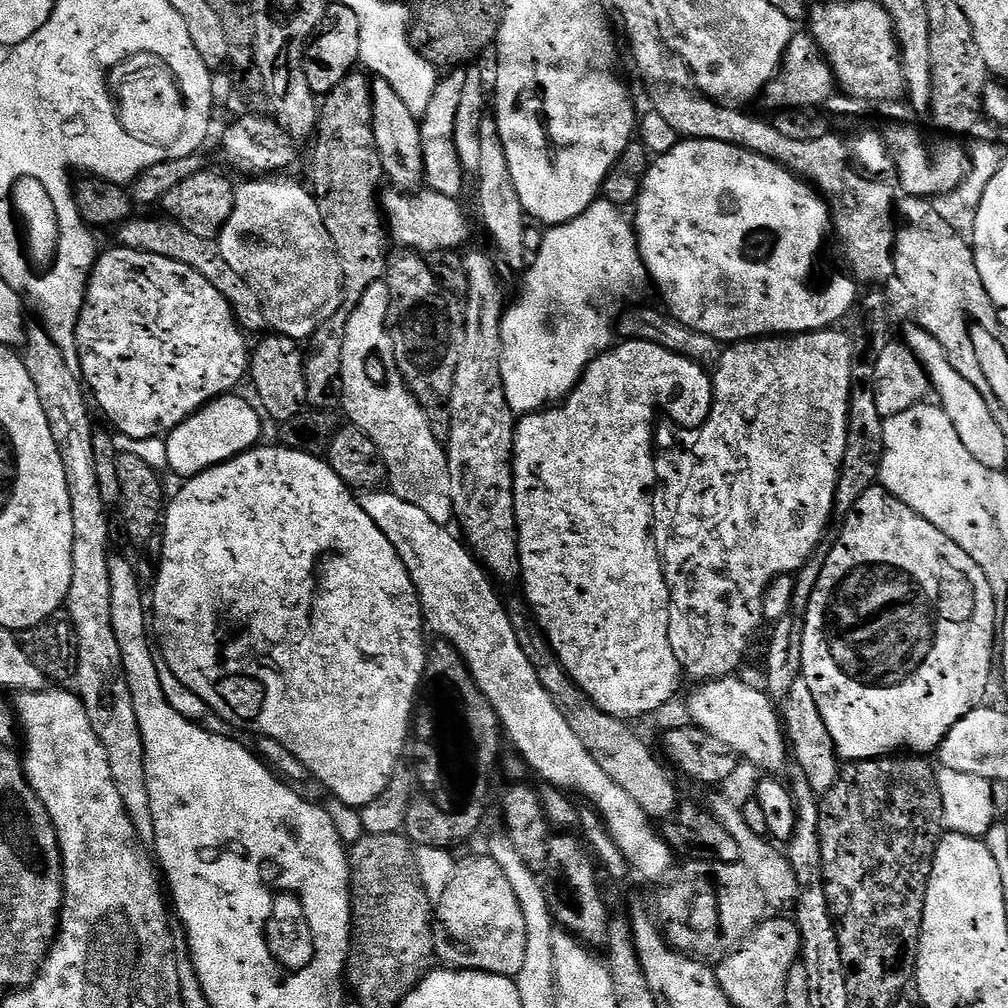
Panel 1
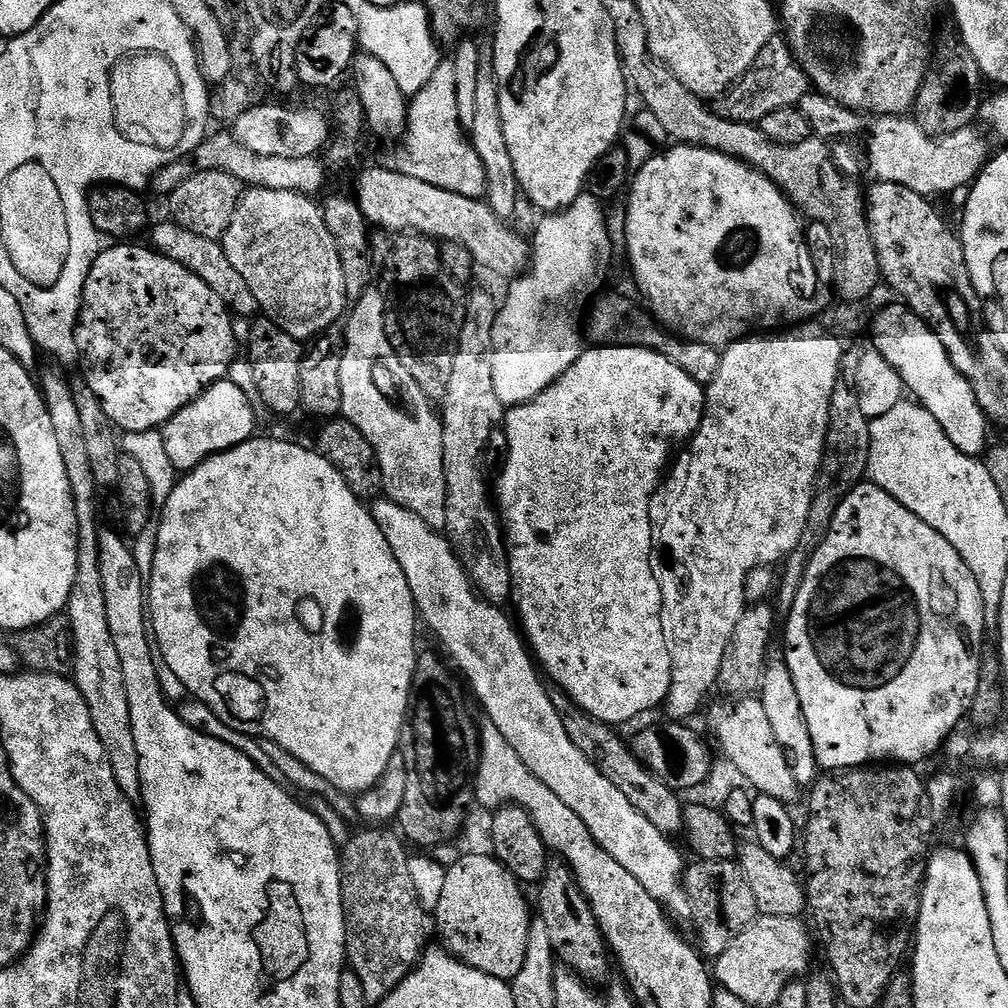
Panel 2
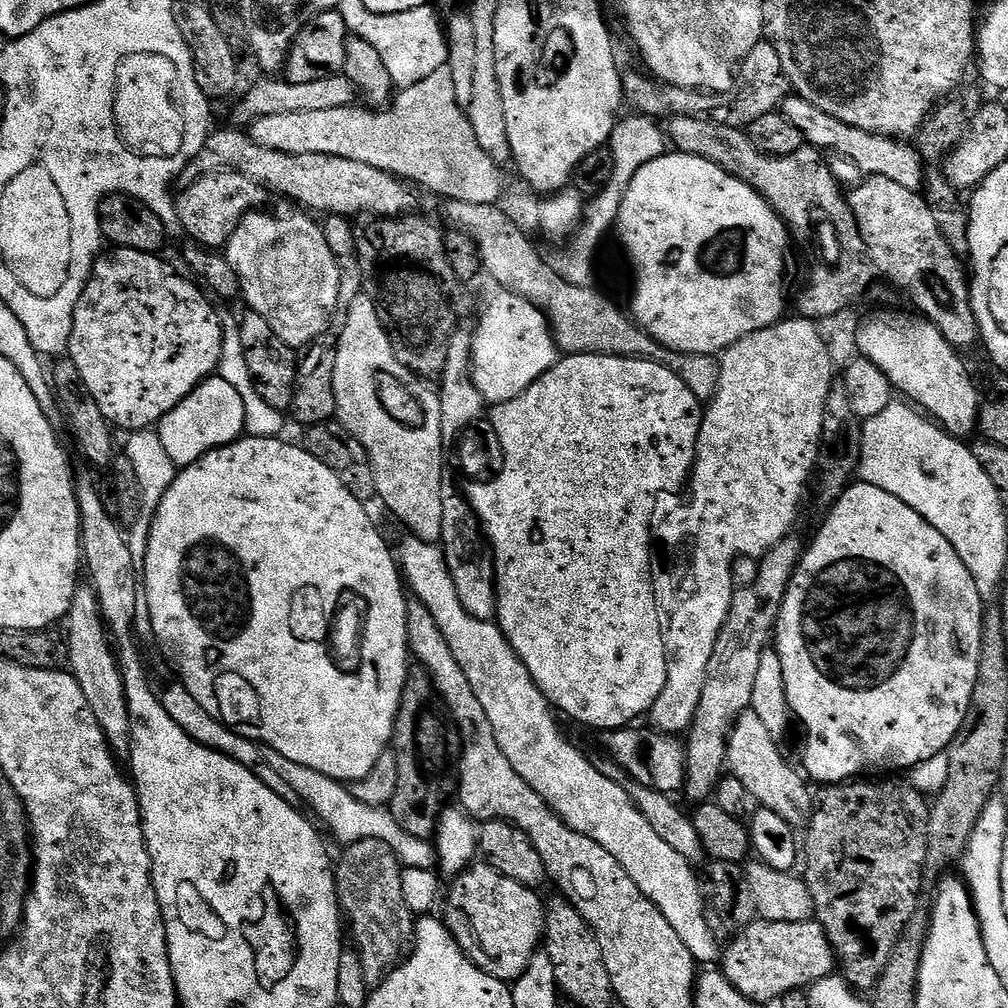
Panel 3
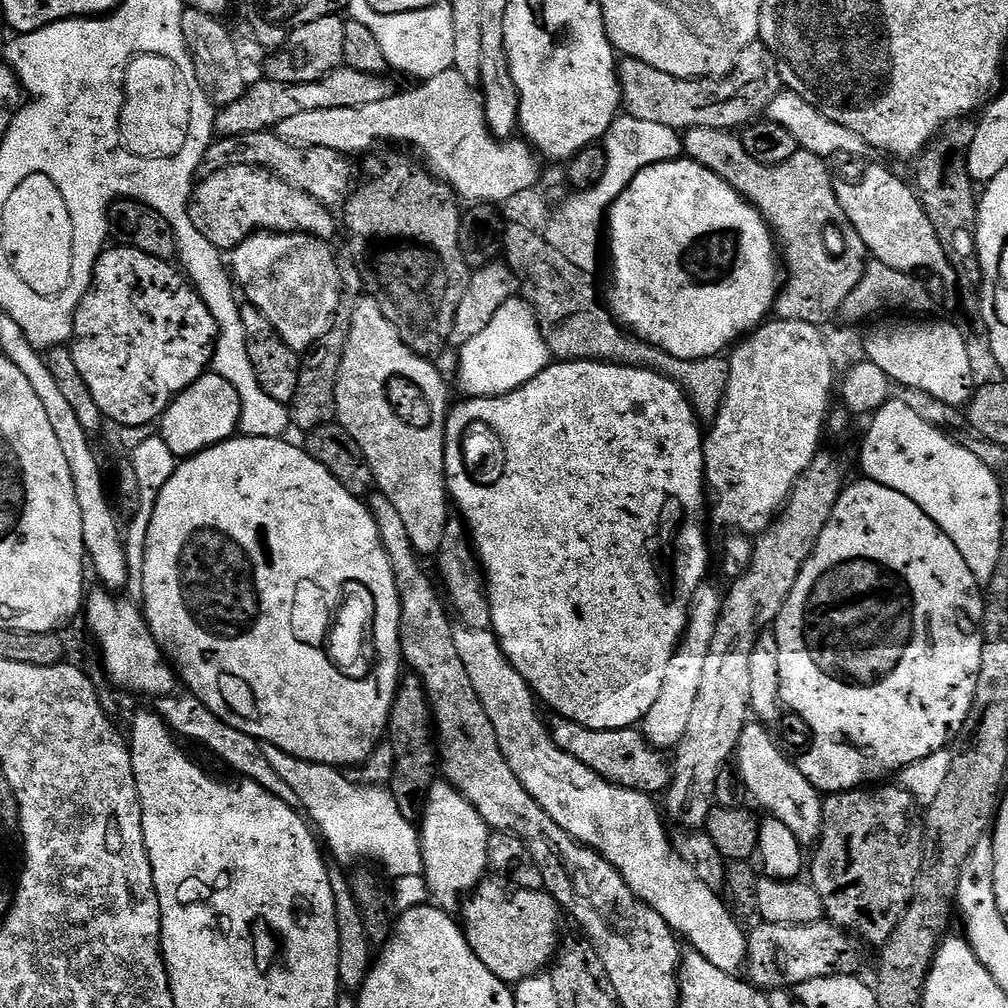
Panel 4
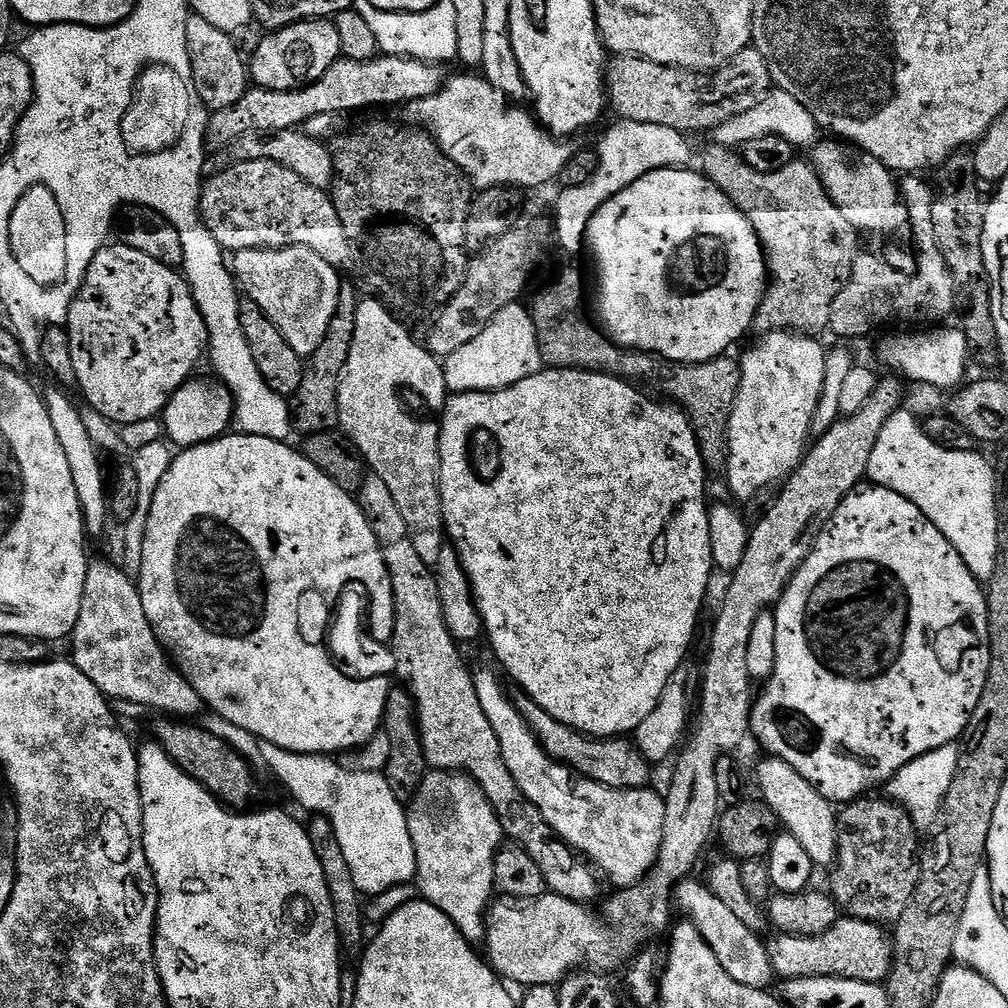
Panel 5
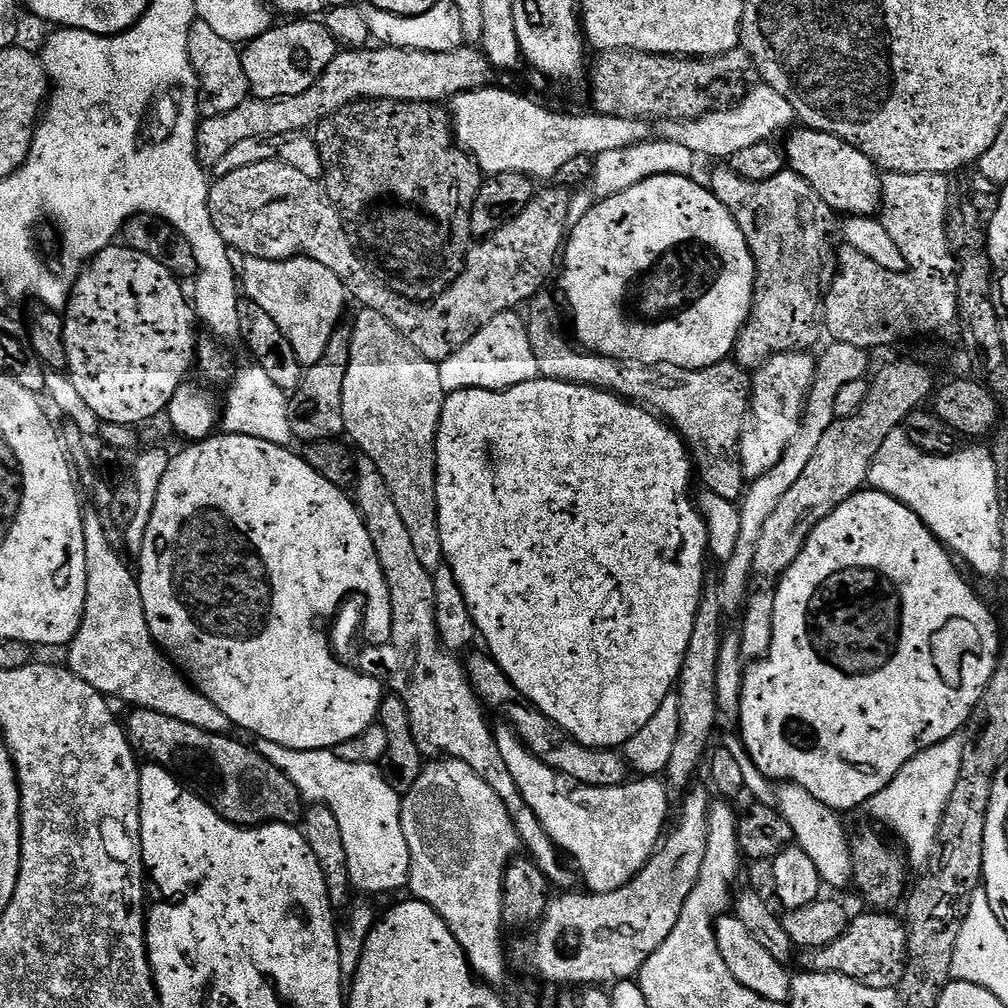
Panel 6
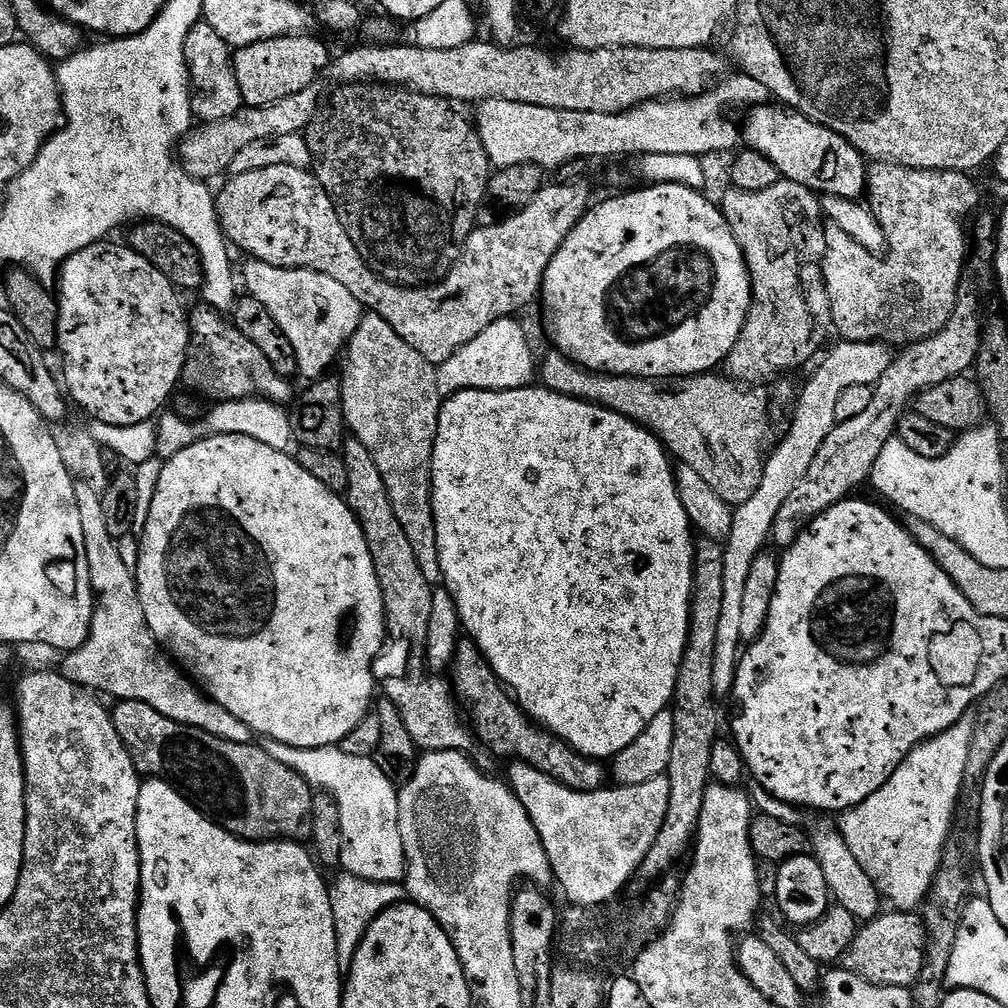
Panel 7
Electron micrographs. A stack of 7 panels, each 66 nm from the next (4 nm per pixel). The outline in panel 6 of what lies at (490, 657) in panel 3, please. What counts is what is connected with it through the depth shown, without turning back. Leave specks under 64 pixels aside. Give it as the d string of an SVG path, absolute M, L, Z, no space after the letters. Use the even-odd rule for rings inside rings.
M507 722L495 725L498 750L502 750L502 758L514 777L514 786L526 798L526 806L534 810L538 822L550 834L556 847L574 865L579 879L584 880L583 887L589 893L609 892L618 890L623 884L629 884L636 877L636 873L644 867L652 853L656 851L666 832L664 815L668 812L669 789L665 781L660 778L636 778L619 788L585 788L577 786L567 780L558 770L550 770L546 762L542 762L518 738L515 727Z

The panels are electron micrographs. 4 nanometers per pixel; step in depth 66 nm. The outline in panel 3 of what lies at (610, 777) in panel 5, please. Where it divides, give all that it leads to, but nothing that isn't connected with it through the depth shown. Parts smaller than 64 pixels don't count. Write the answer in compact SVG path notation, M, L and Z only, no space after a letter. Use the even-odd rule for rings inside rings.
M629 726L627 728L617 728L609 731L607 755L616 761L616 765L627 774L631 780L636 780L639 784L647 788L653 788L655 792L666 792L676 794L684 787L686 770L688 769L688 749L685 741L680 736L672 736L669 732L658 732L651 726L636 728L640 726Z

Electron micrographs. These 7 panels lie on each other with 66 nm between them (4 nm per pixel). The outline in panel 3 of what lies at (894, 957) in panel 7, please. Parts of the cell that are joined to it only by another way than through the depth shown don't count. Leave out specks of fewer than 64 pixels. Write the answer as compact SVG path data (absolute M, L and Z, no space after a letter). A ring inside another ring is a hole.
M759 918L743 929L744 932L733 942L722 956L724 977L734 985L743 996L753 1000L757 1006L764 1006L771 1000L779 1001L790 992L807 989L809 985L833 975L837 971L838 961L830 938L819 920L813 918L806 922L770 922Z

